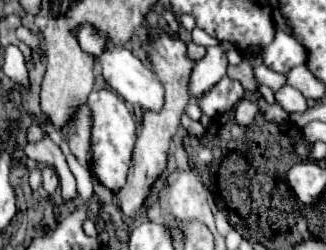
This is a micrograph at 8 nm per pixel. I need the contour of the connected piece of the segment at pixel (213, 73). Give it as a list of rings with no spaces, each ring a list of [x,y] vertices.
[[[222,42],[222,46],[210,48],[206,56],[196,62],[188,80],[188,94],[192,100],[200,100],[206,92],[212,90],[214,84],[218,84],[226,76],[228,58],[222,50],[216,50],[216,48],[232,48],[232,44]]]

